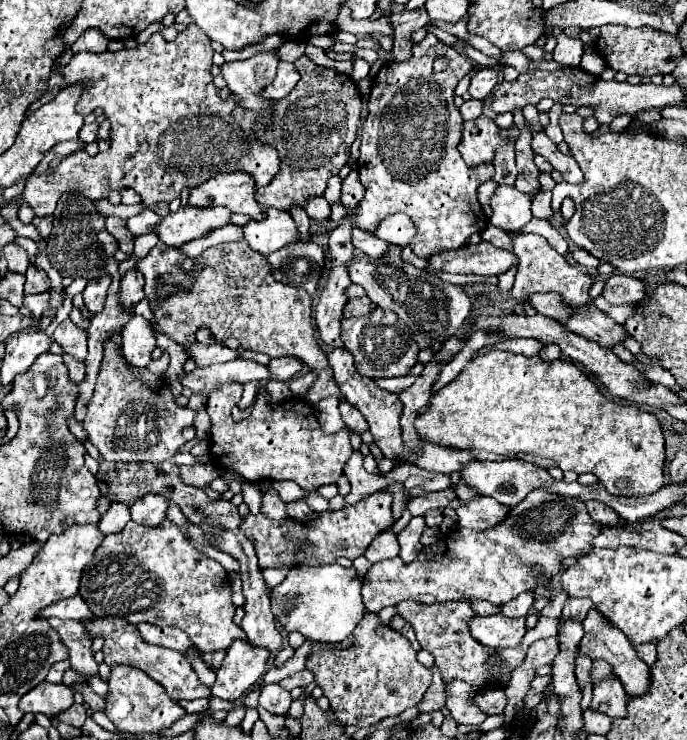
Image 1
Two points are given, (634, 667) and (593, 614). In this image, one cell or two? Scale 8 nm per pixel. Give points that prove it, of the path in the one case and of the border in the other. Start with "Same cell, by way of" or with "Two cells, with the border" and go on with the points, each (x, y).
Same cell, by way of (629, 657)

